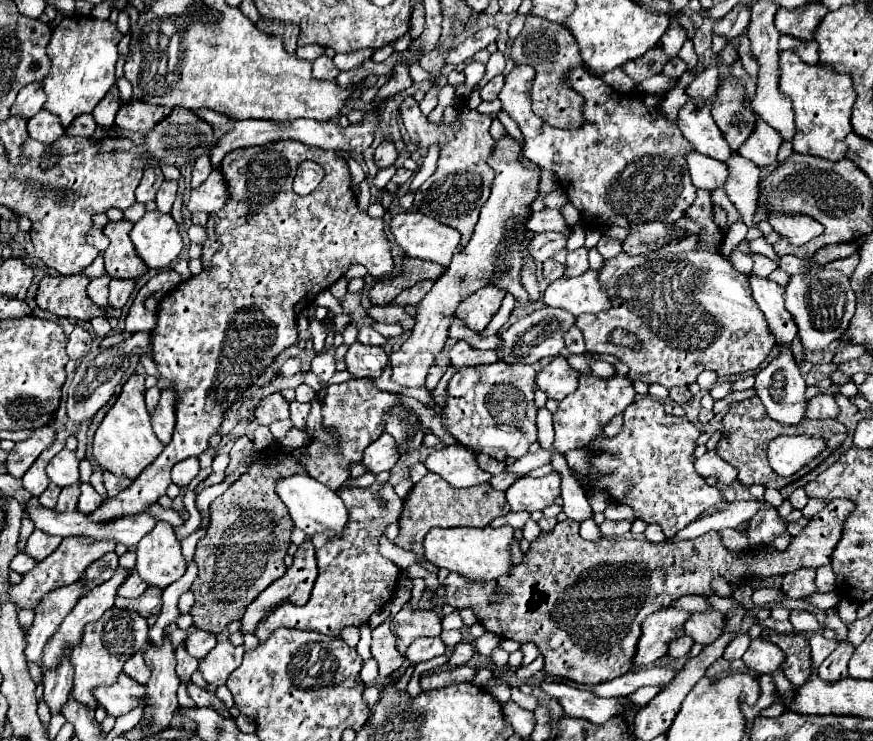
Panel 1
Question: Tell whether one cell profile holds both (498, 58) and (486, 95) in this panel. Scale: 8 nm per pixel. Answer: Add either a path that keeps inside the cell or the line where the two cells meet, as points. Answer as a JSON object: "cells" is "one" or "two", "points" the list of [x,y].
{"cells":"two","points":[[481,90],[493,77],[503,74]]}

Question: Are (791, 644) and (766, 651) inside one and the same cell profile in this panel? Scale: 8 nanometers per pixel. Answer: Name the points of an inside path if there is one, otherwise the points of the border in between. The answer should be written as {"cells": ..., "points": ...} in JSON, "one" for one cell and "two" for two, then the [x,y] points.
{"cells":"two","points":[[761,636],[764,637],[766,640],[771,640],[776,646],[779,646],[783,650],[783,653],[785,653],[785,664],[783,665],[782,670]]}

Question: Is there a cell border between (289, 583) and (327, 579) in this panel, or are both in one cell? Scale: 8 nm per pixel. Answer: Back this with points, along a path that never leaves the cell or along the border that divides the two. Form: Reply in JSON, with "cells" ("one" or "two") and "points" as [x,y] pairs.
{"cells":"two","points":[[257,627],[279,605],[292,603],[293,605],[301,606],[309,601],[318,575],[318,565],[312,544],[312,536]]}

